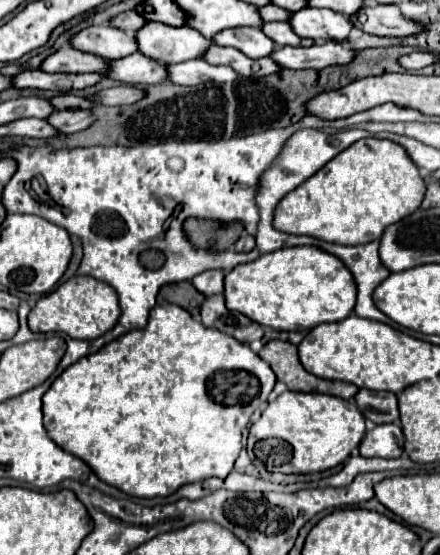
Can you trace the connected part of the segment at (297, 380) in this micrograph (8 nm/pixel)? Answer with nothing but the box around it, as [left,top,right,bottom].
[260,340,358,400]

